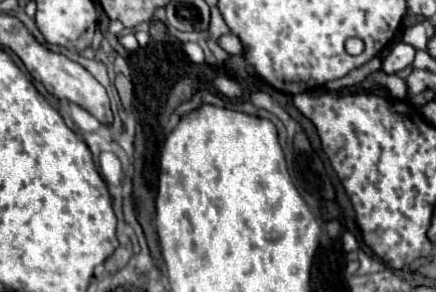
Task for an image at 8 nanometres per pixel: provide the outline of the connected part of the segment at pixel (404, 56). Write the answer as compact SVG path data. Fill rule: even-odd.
M396 42L392 46L392 52L388 54L388 58L382 62L382 70L388 74L394 74L394 72L410 66L414 60L414 54L416 54L414 46L406 44L406 42Z

